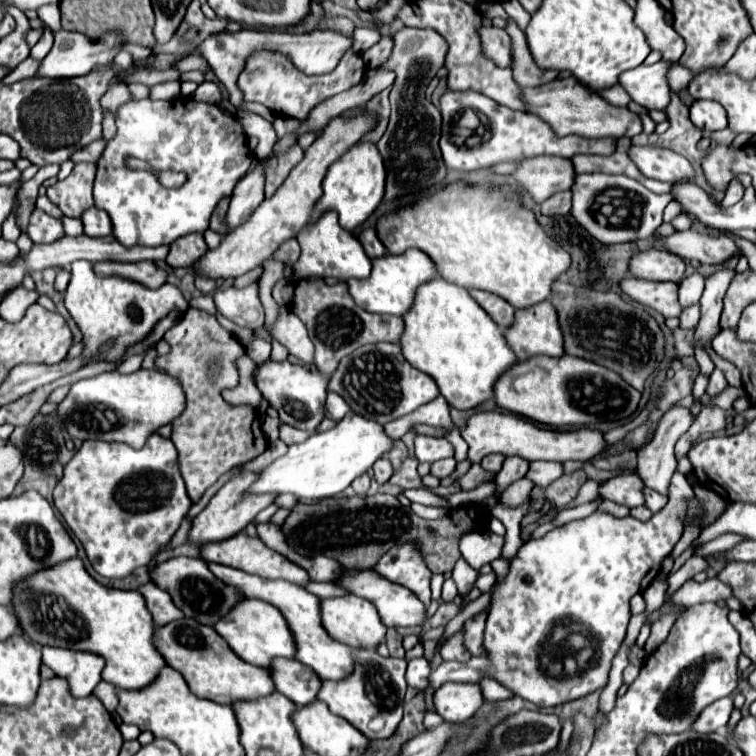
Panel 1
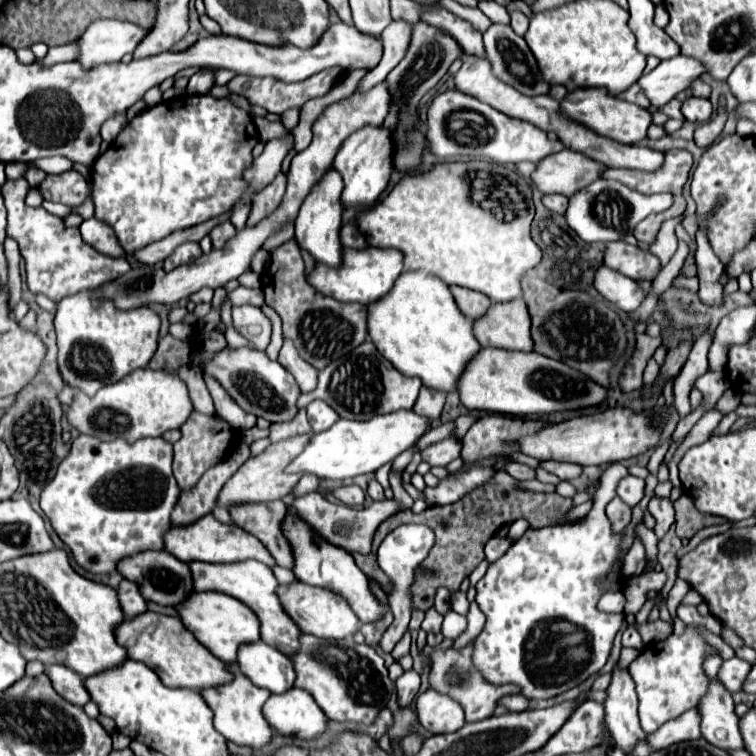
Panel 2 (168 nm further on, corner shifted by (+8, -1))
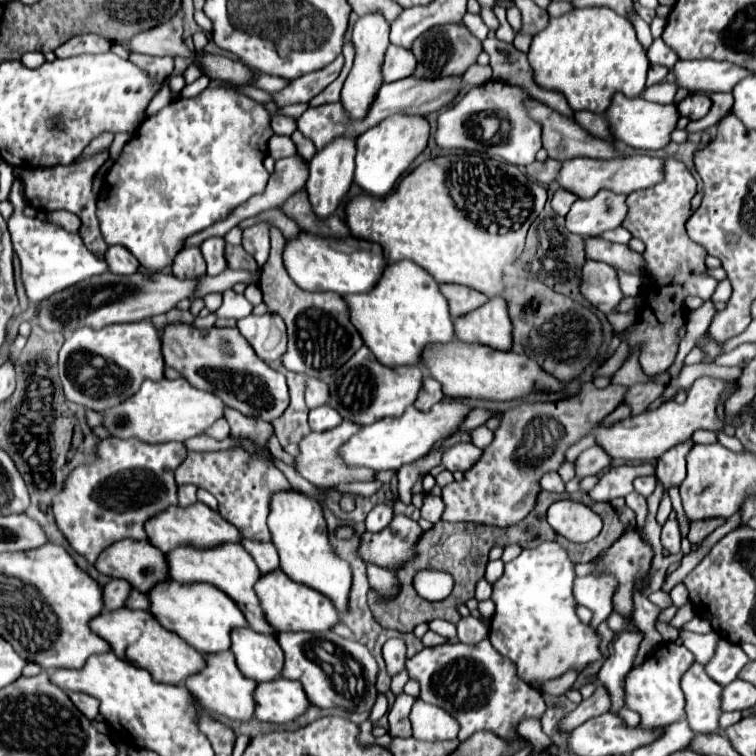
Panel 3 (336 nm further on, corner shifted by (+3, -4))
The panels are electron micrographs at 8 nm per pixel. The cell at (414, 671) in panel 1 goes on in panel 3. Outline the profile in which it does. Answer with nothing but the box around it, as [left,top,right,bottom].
[389,693,415,739]

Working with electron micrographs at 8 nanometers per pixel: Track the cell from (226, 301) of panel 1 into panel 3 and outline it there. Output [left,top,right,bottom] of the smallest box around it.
[237,315,287,363]

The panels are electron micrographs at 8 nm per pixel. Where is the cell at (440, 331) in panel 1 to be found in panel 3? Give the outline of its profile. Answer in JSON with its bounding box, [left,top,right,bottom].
[345,261,453,367]

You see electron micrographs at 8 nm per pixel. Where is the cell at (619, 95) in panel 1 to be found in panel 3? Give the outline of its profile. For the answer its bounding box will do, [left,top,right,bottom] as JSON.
[643,85,677,103]

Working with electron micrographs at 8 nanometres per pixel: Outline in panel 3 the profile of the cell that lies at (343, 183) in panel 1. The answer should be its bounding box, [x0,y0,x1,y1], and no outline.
[355,115,431,197]

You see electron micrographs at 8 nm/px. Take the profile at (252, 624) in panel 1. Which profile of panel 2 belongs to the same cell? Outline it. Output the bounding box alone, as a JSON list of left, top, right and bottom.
[178,592,260,664]

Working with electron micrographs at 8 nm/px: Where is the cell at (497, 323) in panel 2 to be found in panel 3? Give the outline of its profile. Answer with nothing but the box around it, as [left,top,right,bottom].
[453,297,511,351]

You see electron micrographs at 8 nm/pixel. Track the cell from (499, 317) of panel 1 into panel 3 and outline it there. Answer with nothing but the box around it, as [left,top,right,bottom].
[439,285,487,317]

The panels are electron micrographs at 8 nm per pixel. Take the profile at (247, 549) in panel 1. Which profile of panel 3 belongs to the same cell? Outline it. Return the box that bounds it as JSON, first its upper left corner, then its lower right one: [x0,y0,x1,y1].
[145,503,241,553]

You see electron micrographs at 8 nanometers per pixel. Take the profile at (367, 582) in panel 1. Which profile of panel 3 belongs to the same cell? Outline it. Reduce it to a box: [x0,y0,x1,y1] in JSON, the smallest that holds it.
[267,489,351,611]

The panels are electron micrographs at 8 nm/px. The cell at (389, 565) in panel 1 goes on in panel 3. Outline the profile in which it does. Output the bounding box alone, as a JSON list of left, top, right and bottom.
[383,639,405,677]

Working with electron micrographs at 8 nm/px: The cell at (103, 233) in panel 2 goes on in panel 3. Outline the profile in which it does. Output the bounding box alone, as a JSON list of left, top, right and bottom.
[105,245,139,275]

